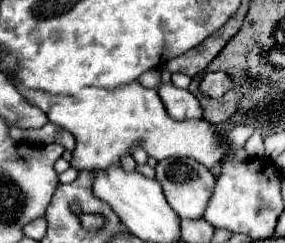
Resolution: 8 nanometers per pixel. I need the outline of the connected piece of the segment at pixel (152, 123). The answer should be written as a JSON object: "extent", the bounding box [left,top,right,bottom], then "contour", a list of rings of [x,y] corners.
{"extent":[18,81,226,169],"contour":[[[138,81],[112,91],[86,87],[76,97],[30,91],[20,85],[18,89],[32,105],[40,107],[52,123],[60,125],[76,137],[76,149],[72,153],[74,169],[106,169],[112,163],[118,163],[120,157],[128,153],[132,143],[142,145],[156,161],[168,157],[188,157],[206,165],[208,169],[212,169],[226,155],[226,149],[220,143],[220,135],[212,123],[206,119],[174,121],[168,117],[156,89],[146,89]]]}

